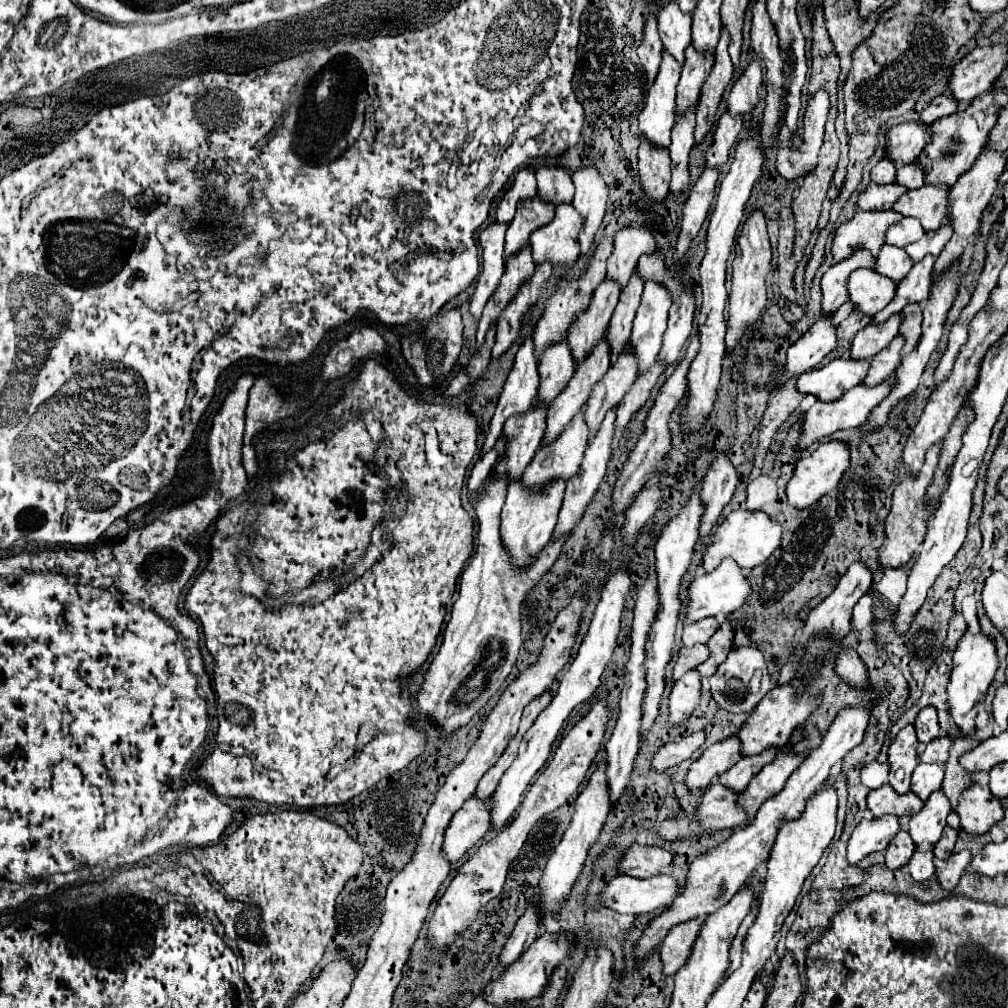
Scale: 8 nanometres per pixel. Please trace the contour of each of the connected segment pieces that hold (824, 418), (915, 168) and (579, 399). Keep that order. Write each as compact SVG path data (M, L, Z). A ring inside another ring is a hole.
M888 378L884 380L882 384L878 386L866 386L866 384L858 384L854 386L852 390L848 390L840 400L834 400L834 402L816 402L808 412L806 412L806 420L804 420L804 434L800 438L800 450L806 450L814 444L816 438L824 438L836 430L846 430L846 428L854 428L854 426L862 426L868 416L872 414L872 410L892 392L894 388L894 380Z
M904 164L898 174L896 174L896 182L898 184L904 184L908 190L912 188L920 188L924 184L924 178L926 178L926 170L924 166L920 164Z
M608 342L600 344L580 368L576 368L572 380L568 382L568 388L556 398L556 404L548 408L546 416L546 432L542 446L548 446L556 442L556 438L564 432L564 428L570 424L570 420L578 414L584 412L588 398L592 394L592 388L606 376L610 366L610 356L608 356Z

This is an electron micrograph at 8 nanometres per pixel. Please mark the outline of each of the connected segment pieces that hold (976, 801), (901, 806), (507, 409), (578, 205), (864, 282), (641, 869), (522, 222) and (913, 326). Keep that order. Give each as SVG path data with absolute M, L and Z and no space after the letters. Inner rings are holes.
M972 784L962 792L956 814L960 816L962 828L970 834L984 834L1004 818L1000 798L996 798L988 786Z
M884 784L868 794L868 808L874 816L896 814L896 816L912 816L924 808L924 802L914 792L896 794L890 784Z
M526 340L514 360L514 368L510 376L506 378L504 390L498 398L498 406L494 412L494 418L490 422L488 438L484 442L482 452L490 452L498 438L502 436L502 428L510 416L524 414L536 400L538 392L538 364L534 358L534 344L532 340Z
M594 166L580 168L574 176L574 186L576 194L572 200L572 206L578 210L582 216L582 230L580 230L580 248L582 254L588 254L594 236L602 224L604 210L606 210L606 200L608 200L608 190L604 180L600 178L598 170Z
M858 268L848 278L848 292L858 312L874 316L896 296L896 282L874 270Z
M634 844L622 864L620 864L620 870L628 876L634 876L634 878L652 878L652 876L658 876L662 874L664 868L672 866L672 854L664 848L658 848L658 846L638 846Z
M540 196L536 200L528 200L520 204L516 210L514 220L510 222L506 230L506 248L504 248L504 262L508 262L512 256L522 252L530 246L530 234L538 230L540 226L546 226L554 220L554 208L550 204L544 204Z
M908 304L908 308L904 308L904 324L900 326L900 334L906 336L906 344L904 344L904 356L908 352L912 352L920 340L922 334L922 306L916 304Z

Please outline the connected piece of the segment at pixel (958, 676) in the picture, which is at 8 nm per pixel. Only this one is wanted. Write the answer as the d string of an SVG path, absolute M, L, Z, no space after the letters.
M966 632L958 642L958 648L954 654L954 670L948 682L950 718L960 728L962 734L972 734L976 730L974 720L978 714L978 702L988 694L996 668L998 668L998 656L996 656L996 646L992 644L992 638L984 636L982 632L976 636Z

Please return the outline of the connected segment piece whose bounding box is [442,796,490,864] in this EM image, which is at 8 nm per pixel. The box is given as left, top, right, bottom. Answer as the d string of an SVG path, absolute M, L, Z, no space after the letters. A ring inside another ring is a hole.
M474 796L454 814L442 844L442 858L448 864L458 864L460 858L486 834L488 830L488 804L480 804Z

